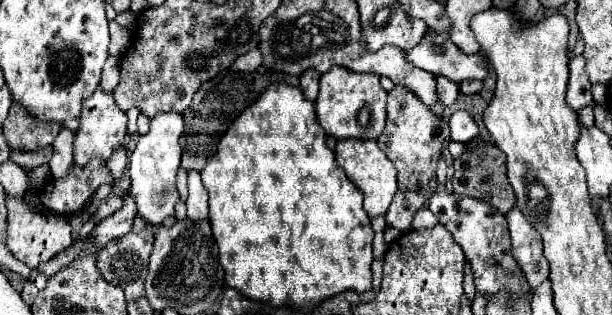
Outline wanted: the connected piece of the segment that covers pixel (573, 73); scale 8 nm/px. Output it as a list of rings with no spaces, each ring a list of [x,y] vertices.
[[[570,54],[570,80],[568,80],[566,102],[574,110],[596,104],[592,94],[590,94],[590,80],[588,80],[588,76],[584,72],[584,58],[582,56],[572,56]]]

